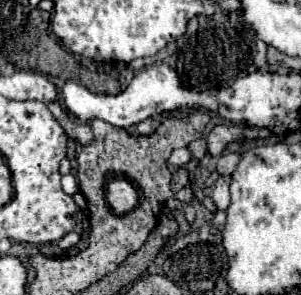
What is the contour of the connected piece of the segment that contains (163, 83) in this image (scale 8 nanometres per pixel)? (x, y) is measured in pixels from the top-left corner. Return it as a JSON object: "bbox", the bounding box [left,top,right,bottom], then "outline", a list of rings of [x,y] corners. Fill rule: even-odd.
{"bbox":[61,64,193,128],"outline":[[[153,64],[141,72],[137,72],[137,76],[131,80],[131,84],[127,86],[127,90],[123,90],[117,96],[109,96],[109,94],[93,94],[89,92],[85,86],[67,80],[61,86],[61,94],[63,94],[63,102],[67,106],[67,110],[71,114],[75,114],[81,122],[91,122],[93,118],[105,120],[117,128],[129,128],[133,124],[139,124],[143,120],[147,120],[153,114],[161,114],[161,112],[171,112],[171,110],[181,110],[181,108],[189,108],[193,106],[193,100],[187,104],[187,92],[181,88],[181,82],[177,78],[177,72],[171,70],[165,64]]]}

